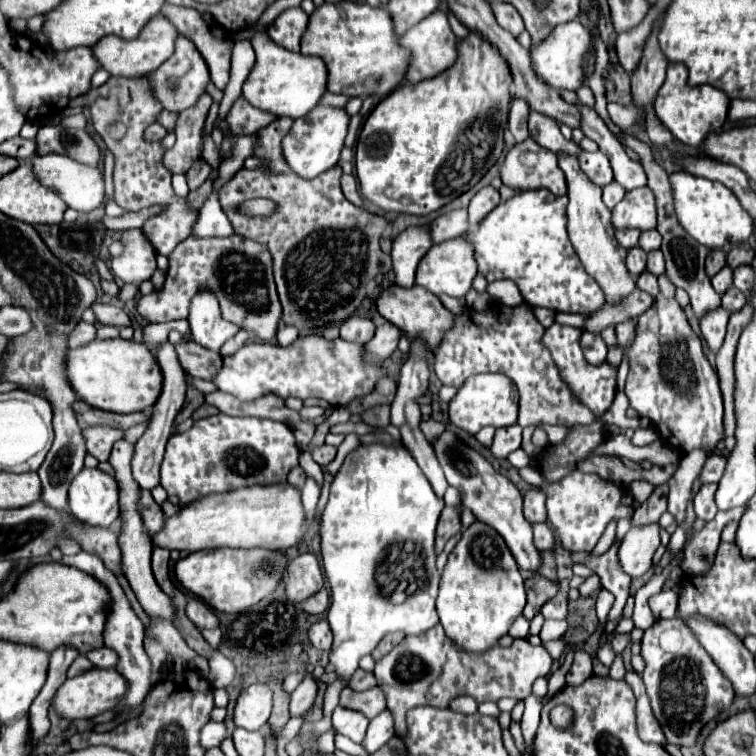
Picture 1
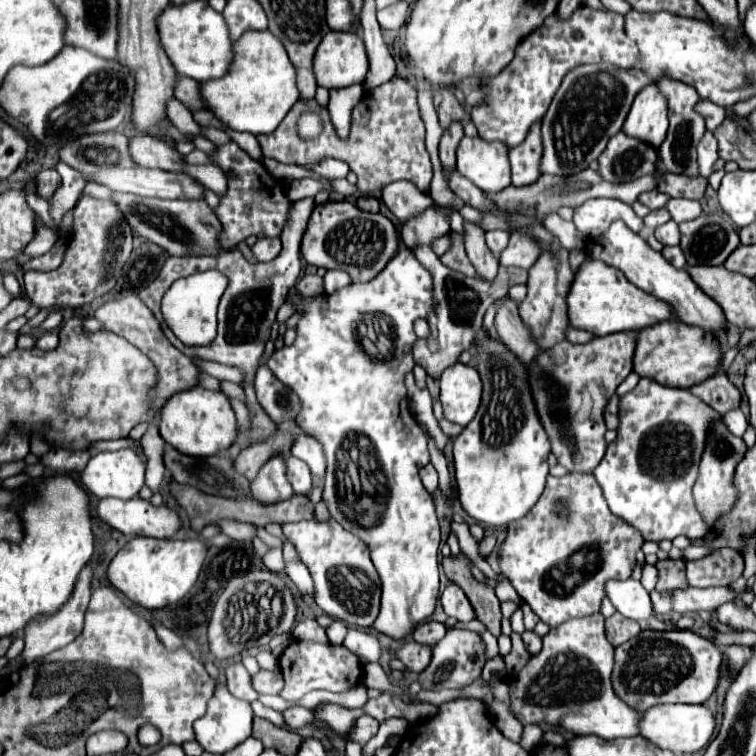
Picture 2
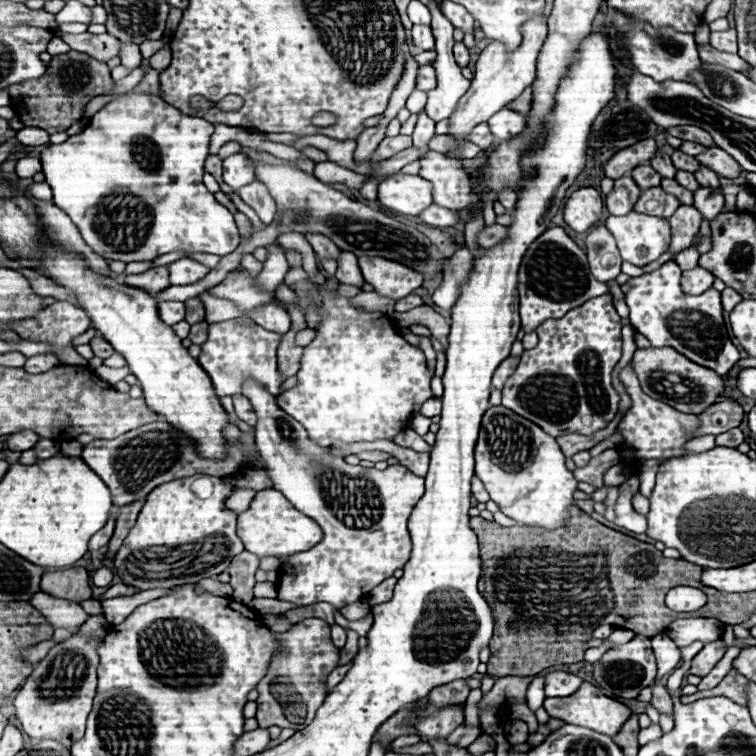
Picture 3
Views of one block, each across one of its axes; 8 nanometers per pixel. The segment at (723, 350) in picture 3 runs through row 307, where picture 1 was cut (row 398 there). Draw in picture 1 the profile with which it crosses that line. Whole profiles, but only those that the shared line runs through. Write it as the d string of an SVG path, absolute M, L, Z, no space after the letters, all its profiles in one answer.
M666 276L658 278L660 294L654 306L644 312L636 324L634 340L622 346L614 334L614 328L604 330L602 338L610 348L620 348L630 362L630 372L626 380L626 396L630 406L654 422L656 430L662 434L666 446L678 452L690 452L700 446L710 446L712 450L722 440L722 394L718 388L716 370L704 356L700 338L692 332L684 310L674 300L672 282Z

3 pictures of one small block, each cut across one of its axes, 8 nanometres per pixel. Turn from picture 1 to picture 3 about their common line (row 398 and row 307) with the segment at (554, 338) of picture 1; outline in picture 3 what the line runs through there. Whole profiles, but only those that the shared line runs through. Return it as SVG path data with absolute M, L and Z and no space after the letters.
M610 296L592 298L562 318L544 320L536 328L536 332L540 336L538 346L532 350L524 350L518 368L504 384L502 406L532 420L534 424L538 424L544 432L548 432L554 438L562 436L562 434L588 436L588 434L598 432L600 428L606 428L608 422L616 416L618 404L620 404L620 396L612 386L612 370L622 356L620 330L622 330L620 316L616 314L616 310L612 306Z

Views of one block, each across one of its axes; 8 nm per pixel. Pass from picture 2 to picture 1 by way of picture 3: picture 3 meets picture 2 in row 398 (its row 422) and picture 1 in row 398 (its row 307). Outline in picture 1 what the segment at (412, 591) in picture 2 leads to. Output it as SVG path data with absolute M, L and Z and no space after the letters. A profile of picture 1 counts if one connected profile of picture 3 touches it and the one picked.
M322 336L298 338L288 348L272 344L246 344L234 356L222 360L222 368L214 376L218 390L236 396L238 400L252 402L266 394L280 398L322 398L332 406L344 406L350 400L372 392L374 384L386 374L384 368L366 364L362 360L364 348L346 340L324 340Z

